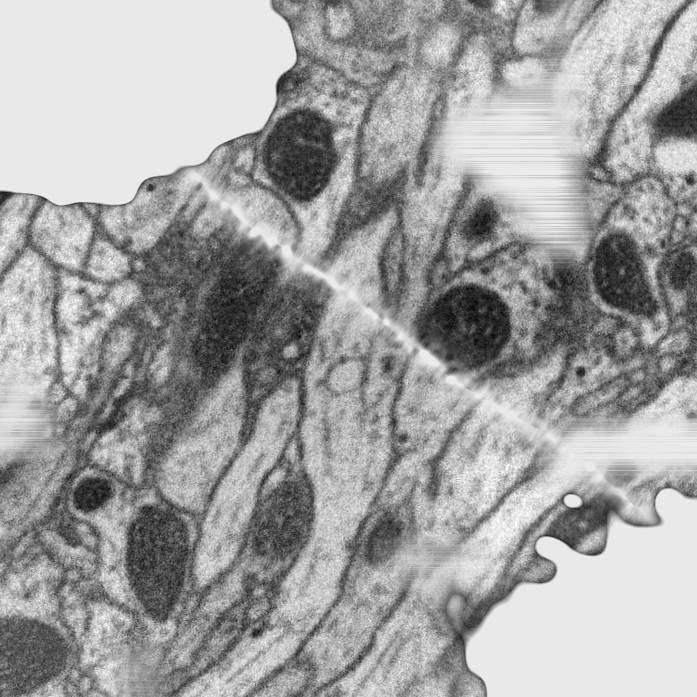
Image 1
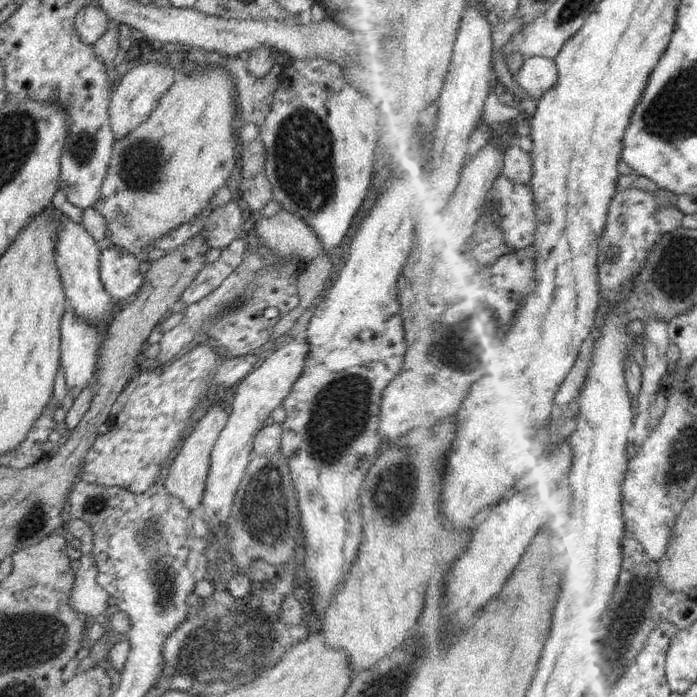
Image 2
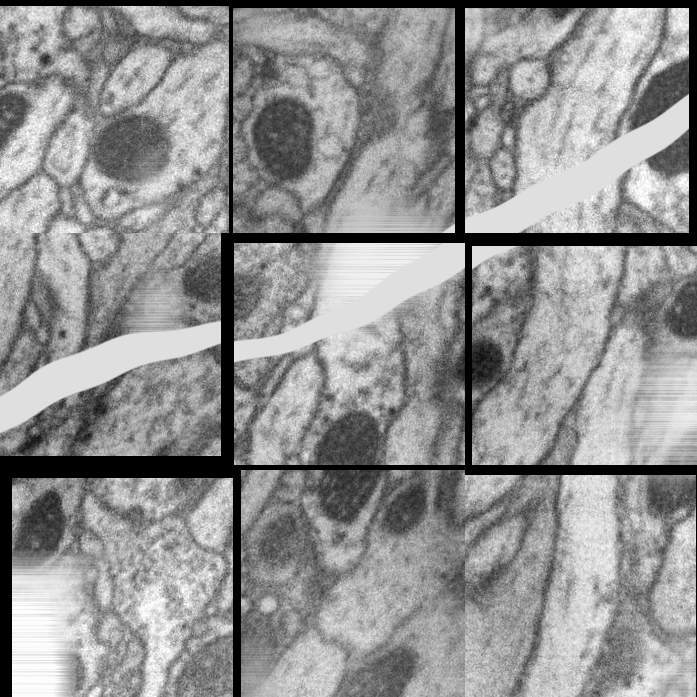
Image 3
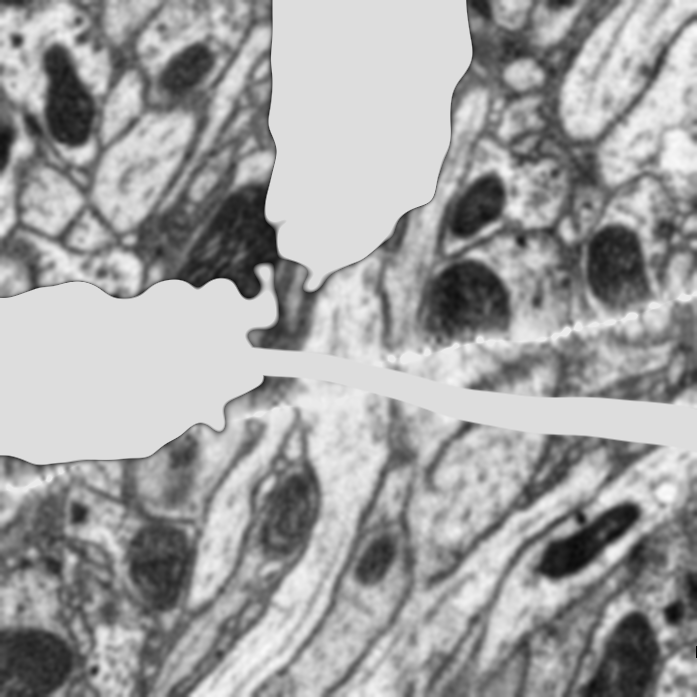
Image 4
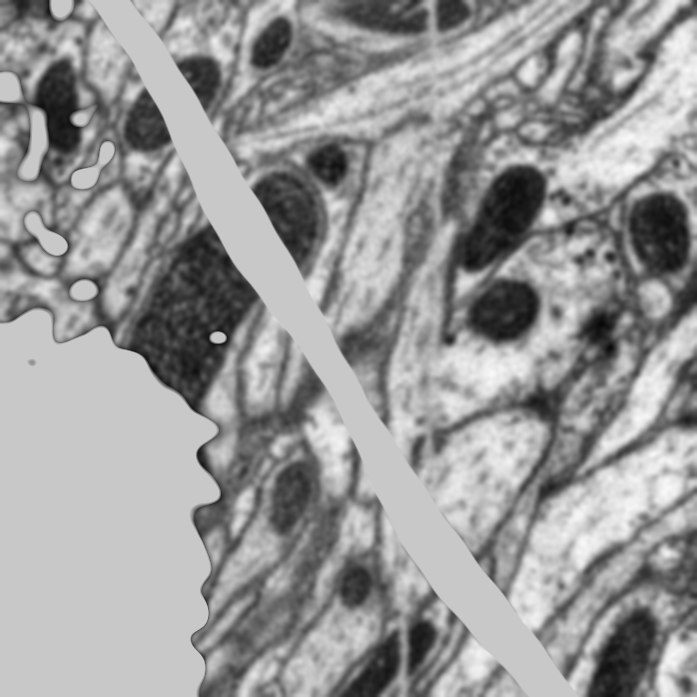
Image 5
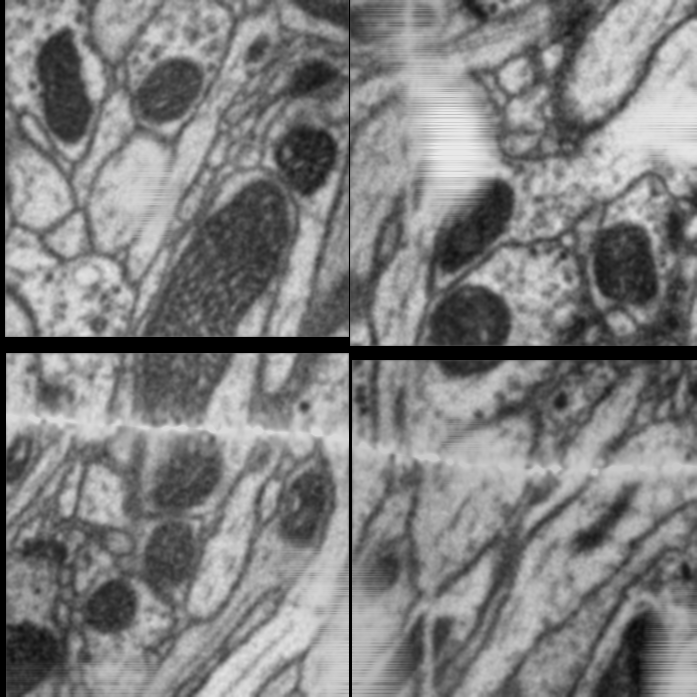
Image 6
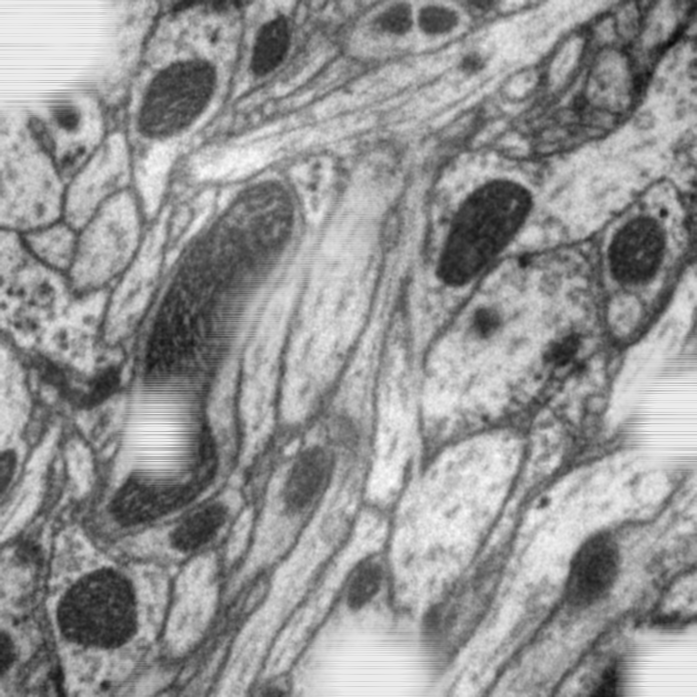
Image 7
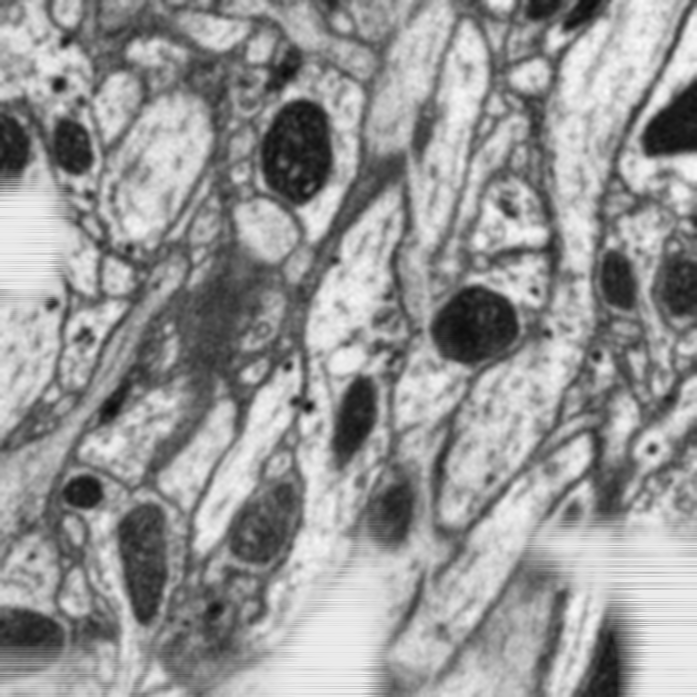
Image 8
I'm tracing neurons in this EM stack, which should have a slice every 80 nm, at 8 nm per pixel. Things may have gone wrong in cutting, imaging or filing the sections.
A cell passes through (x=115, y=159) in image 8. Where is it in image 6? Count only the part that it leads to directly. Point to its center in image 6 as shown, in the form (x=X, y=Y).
(x=127, y=186)

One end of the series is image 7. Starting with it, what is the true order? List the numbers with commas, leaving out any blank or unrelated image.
7, 5, 6, 4, 1, 8, 2, 3

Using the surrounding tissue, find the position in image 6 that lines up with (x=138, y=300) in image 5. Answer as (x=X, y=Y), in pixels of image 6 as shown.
(x=152, y=281)

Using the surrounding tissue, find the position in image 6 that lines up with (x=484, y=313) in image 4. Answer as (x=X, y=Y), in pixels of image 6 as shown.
(x=484, y=330)

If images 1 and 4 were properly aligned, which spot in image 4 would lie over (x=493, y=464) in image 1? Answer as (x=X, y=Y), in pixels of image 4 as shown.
(x=490, y=479)

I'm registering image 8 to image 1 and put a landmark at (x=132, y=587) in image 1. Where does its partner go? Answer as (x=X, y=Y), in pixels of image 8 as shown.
(x=120, y=580)

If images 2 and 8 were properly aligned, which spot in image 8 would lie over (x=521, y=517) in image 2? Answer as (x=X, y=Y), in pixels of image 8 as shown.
(x=523, y=506)

